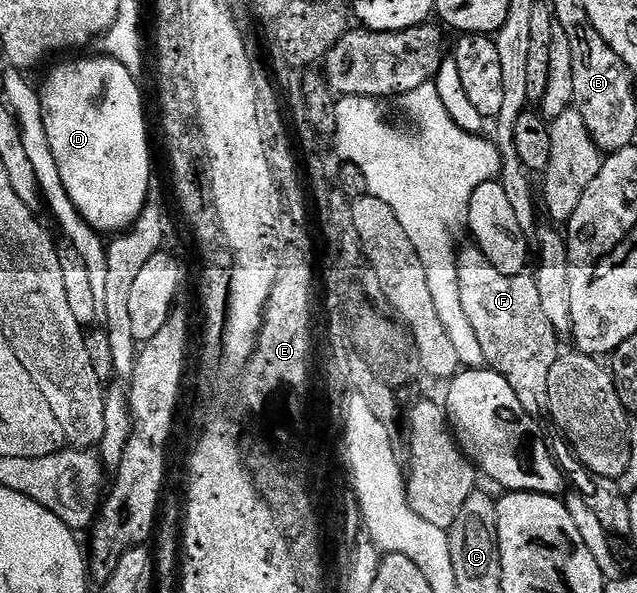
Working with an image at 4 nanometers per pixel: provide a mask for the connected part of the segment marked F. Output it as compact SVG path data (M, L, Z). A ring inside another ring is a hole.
M476 247L463 248L458 255L458 274L460 275L460 299L464 306L464 311L468 315L468 319L472 322L472 327L476 330L476 336L480 342L480 351L484 351L484 359L489 368L495 369L500 375L504 375L504 379L508 379L508 387L512 387L512 391L516 391L516 399L522 401L522 406L531 411L538 411L543 408L546 392L548 391L548 371L552 371L552 363L556 363L560 352L560 334L554 330L552 323L548 323L548 319L544 315L544 306L540 304L540 294L536 288L533 276L529 272L517 273L514 277L504 275L504 271L496 271L496 267L492 267L492 263L486 258Z

